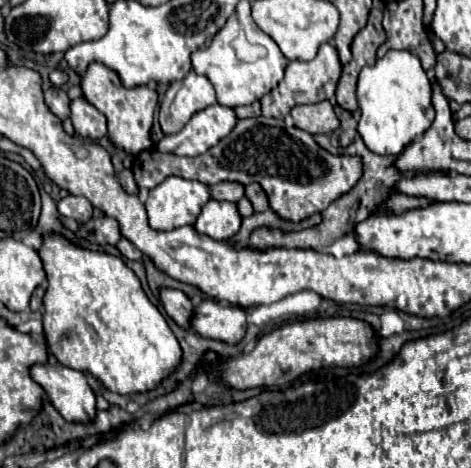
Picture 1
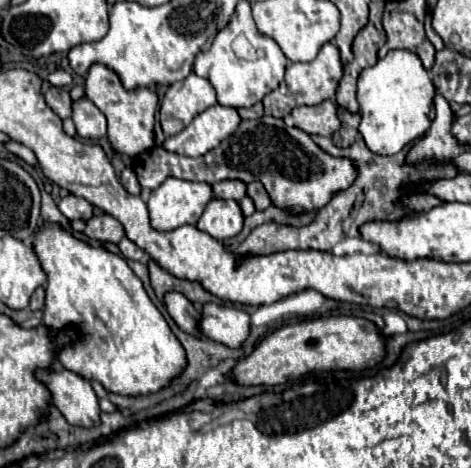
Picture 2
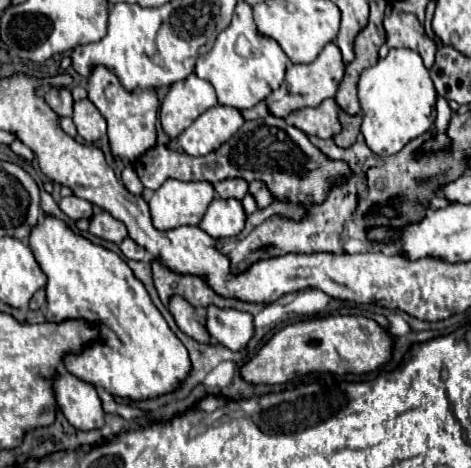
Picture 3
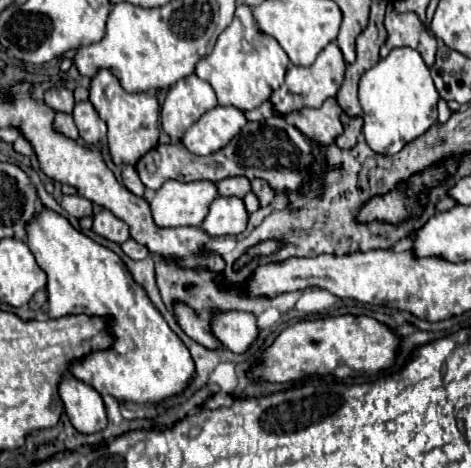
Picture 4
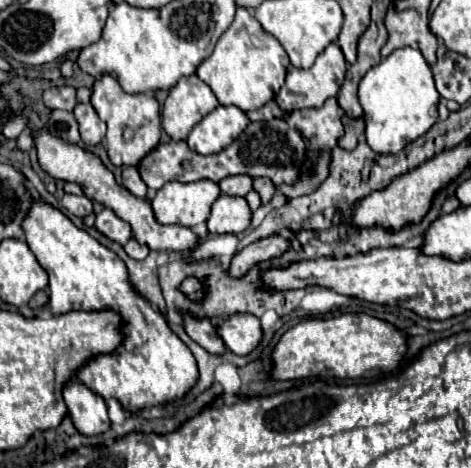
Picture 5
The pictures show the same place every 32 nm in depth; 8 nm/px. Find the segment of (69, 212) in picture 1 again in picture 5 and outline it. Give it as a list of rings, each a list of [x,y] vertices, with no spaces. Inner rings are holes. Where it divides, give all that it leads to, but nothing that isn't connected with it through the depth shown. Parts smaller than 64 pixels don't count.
[[[64,194],[60,202],[70,214],[74,216],[88,216],[92,212],[92,200],[88,196],[74,196],[74,194]]]

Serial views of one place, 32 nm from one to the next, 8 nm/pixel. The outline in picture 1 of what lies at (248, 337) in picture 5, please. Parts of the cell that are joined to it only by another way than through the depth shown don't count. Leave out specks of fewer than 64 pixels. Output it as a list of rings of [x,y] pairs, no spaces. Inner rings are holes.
[[[204,300],[200,306],[194,308],[192,328],[204,338],[238,344],[246,334],[246,326],[246,312],[238,306]]]

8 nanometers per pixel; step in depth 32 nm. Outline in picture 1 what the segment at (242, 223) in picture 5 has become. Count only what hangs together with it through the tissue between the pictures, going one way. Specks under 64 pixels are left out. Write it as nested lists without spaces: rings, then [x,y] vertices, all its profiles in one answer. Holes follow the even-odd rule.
[[[210,200],[202,208],[194,228],[202,234],[208,234],[214,240],[230,240],[240,230],[240,222],[242,216],[236,204]]]

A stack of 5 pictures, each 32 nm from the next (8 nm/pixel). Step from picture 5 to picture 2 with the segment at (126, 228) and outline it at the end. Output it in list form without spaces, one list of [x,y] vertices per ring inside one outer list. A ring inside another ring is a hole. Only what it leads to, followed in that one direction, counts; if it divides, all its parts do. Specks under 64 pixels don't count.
[[[100,214],[100,216],[92,216],[88,226],[86,226],[86,236],[96,238],[100,242],[114,242],[118,244],[124,238],[124,226],[112,218],[110,214]]]

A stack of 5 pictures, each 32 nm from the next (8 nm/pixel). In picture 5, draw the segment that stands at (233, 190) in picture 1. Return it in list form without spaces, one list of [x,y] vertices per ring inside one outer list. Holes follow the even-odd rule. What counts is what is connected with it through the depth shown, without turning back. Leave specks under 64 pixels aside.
[[[244,174],[228,176],[220,180],[220,188],[222,188],[222,194],[228,194],[228,196],[246,196],[252,190],[252,178]]]

